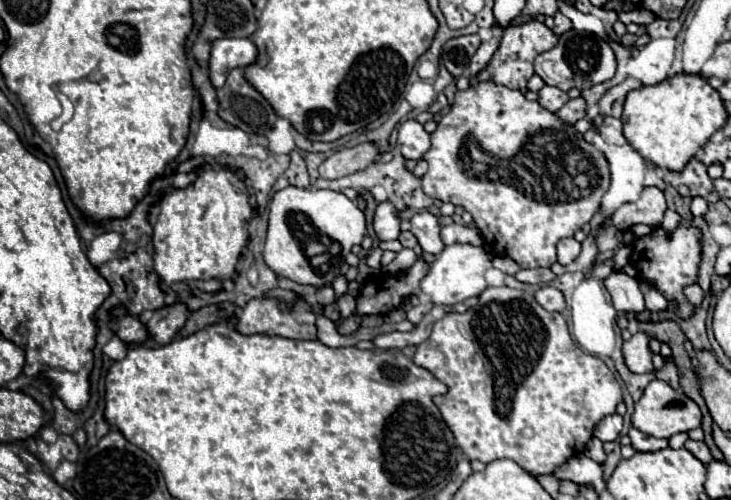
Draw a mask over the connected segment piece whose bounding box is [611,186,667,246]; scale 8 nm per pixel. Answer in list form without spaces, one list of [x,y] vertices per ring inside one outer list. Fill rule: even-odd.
[[[645,188],[641,192],[641,198],[637,202],[629,202],[623,204],[615,210],[615,214],[611,216],[613,228],[623,236],[625,246],[633,246],[635,242],[635,234],[631,232],[631,226],[635,224],[647,224],[657,228],[663,220],[667,206],[665,206],[665,196],[659,188]]]

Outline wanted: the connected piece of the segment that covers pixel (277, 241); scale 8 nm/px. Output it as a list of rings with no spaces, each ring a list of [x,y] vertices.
[[[283,188],[275,192],[269,206],[269,230],[263,248],[265,264],[279,276],[315,288],[329,286],[345,256],[365,238],[363,212],[341,192],[317,188]]]

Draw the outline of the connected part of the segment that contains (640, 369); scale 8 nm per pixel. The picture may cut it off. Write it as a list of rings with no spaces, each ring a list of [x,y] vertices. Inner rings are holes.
[[[635,332],[625,344],[623,344],[623,356],[625,364],[635,374],[645,374],[653,370],[651,364],[651,348],[649,348],[649,336],[645,332]]]

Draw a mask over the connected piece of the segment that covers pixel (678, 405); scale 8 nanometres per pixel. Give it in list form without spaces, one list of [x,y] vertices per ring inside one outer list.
[[[653,380],[645,388],[641,400],[635,404],[635,412],[633,412],[631,422],[635,428],[643,430],[645,434],[651,434],[655,438],[671,438],[677,432],[689,432],[693,428],[699,428],[701,426],[701,410],[685,394],[671,390],[671,386],[667,386],[661,380]]]

